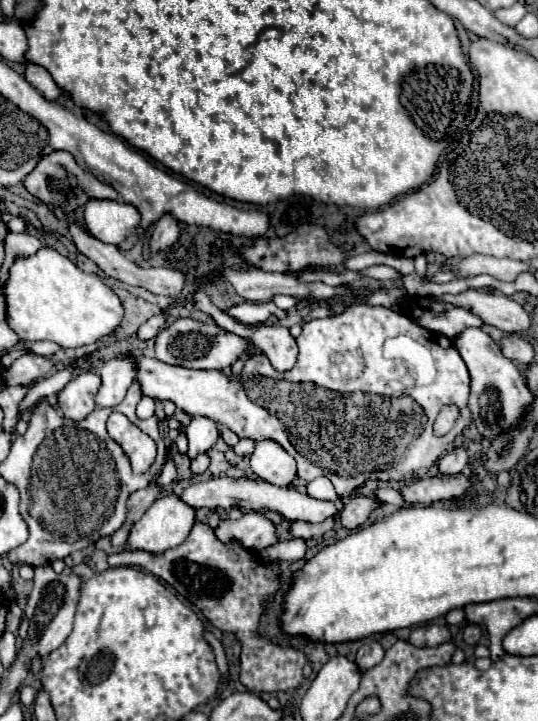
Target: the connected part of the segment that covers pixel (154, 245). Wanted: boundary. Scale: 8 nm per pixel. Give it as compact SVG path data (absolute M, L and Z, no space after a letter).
M163 215L157 223L155 229L151 233L151 241L149 241L149 251L151 253L159 253L169 249L181 235L181 227L177 223L177 219L173 219L171 215Z

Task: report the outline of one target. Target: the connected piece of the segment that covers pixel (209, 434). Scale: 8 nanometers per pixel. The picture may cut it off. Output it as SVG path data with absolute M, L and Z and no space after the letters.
M193 417L191 423L185 427L187 439L189 439L189 451L187 455L195 459L199 453L209 451L215 441L219 439L219 429L217 423L211 421L209 417Z

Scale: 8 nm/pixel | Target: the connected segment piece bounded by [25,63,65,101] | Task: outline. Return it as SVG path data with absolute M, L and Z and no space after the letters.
M27 63L27 71L25 71L25 79L49 101L57 101L61 95L65 95L57 85L55 81L51 79L49 71L39 67L39 65L33 65L33 63Z

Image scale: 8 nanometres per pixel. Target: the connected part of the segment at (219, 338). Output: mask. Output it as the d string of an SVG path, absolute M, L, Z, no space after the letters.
M173 319L157 337L155 337L155 355L159 361L169 365L181 365L189 369L215 369L229 371L237 359L253 355L253 341L249 337L239 337L221 329L213 321L197 321L197 319Z

